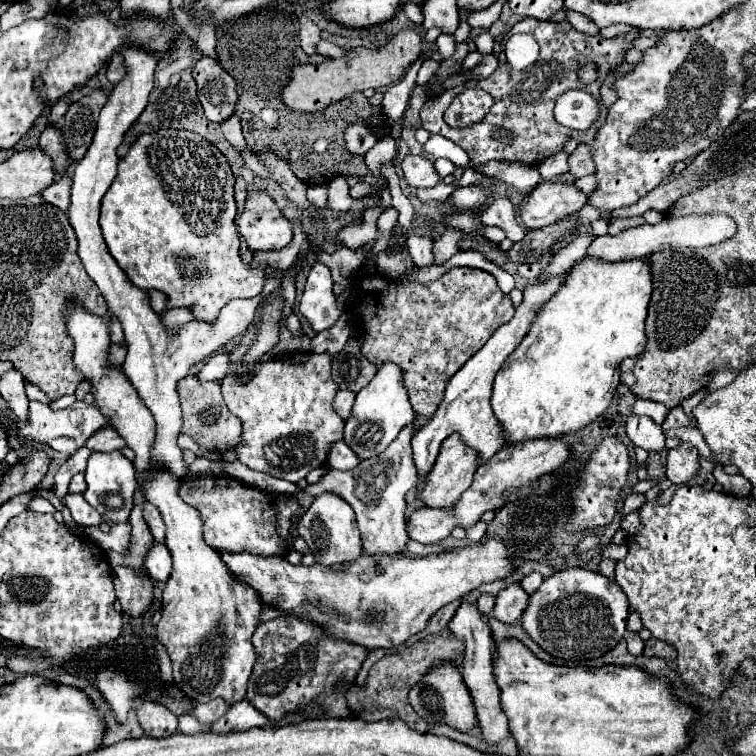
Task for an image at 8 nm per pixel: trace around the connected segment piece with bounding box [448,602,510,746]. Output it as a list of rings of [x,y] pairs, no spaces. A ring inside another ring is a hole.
[[[462,602],[460,608],[456,610],[454,618],[450,620],[448,628],[452,630],[452,634],[456,638],[462,638],[464,642],[464,660],[462,660],[462,676],[464,682],[472,694],[474,700],[474,708],[476,708],[476,718],[480,724],[480,732],[482,732],[482,740],[488,746],[496,746],[500,740],[508,738],[508,720],[504,716],[504,712],[500,710],[500,700],[498,700],[498,686],[494,684],[494,674],[492,674],[492,654],[494,654],[494,638],[492,632],[484,620],[484,616],[478,612],[476,604],[466,604]]]

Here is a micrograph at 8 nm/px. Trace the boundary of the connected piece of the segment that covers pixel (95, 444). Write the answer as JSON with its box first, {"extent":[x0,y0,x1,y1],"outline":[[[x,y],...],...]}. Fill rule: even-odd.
{"extent":[86,426,126,452],"outline":[[[104,426],[86,440],[86,446],[96,452],[114,452],[124,448],[126,442],[122,440],[122,436],[118,436],[118,432],[114,432],[114,428]]]}

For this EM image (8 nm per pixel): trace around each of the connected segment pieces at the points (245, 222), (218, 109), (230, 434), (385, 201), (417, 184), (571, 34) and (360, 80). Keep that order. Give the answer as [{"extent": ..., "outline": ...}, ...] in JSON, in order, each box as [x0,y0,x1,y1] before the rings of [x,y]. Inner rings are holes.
[{"extent":[236,190,292,252],"outline":[[[260,190],[246,198],[246,208],[236,222],[252,252],[282,250],[292,242],[292,224],[280,214],[274,200]]]},{"extent":[194,58,238,124],"outline":[[[202,58],[194,66],[194,80],[206,118],[218,124],[228,120],[238,104],[234,78],[214,58]]]},{"extent":[178,374,242,454],"outline":[[[190,374],[180,380],[178,384],[178,394],[180,394],[180,404],[182,404],[182,432],[188,434],[198,446],[202,446],[208,452],[220,452],[224,454],[226,450],[236,450],[240,444],[240,434],[242,434],[242,420],[238,416],[230,414],[222,394],[220,394],[220,384],[218,382],[200,382],[196,374]]]},{"extent":[340,189,392,248],"outline":[[[385,189],[379,195],[380,202],[364,211],[360,224],[352,224],[346,226],[344,230],[340,230],[340,242],[346,248],[358,248],[362,244],[372,242],[378,236],[376,220],[388,208],[392,207],[392,198],[390,190]]]},{"extent":[402,156,444,188],"outline":[[[406,156],[402,162],[404,178],[414,188],[434,188],[444,178],[438,174],[436,166],[422,156]]]},{"extent":[420,18,638,168],"outline":[[[524,18],[520,22],[516,22],[510,30],[510,34],[518,34],[518,32],[528,32],[536,38],[538,46],[540,46],[540,56],[538,60],[524,68],[524,70],[512,70],[508,66],[508,62],[504,60],[504,54],[500,54],[500,64],[498,68],[494,70],[492,76],[480,80],[480,82],[470,82],[466,86],[460,86],[460,88],[452,88],[452,90],[444,90],[440,96],[436,98],[430,98],[422,110],[420,110],[420,118],[422,118],[422,126],[428,130],[428,132],[434,132],[434,134],[442,134],[444,138],[452,140],[452,142],[460,142],[460,146],[468,152],[470,156],[470,164],[474,168],[478,166],[484,166],[488,160],[496,160],[496,162],[518,162],[518,164],[526,164],[526,166],[536,166],[540,164],[544,158],[552,156],[554,152],[560,152],[562,150],[562,144],[568,136],[572,136],[576,142],[586,142],[590,140],[590,136],[594,136],[594,132],[598,130],[598,124],[596,126],[590,126],[588,130],[572,130],[572,128],[566,128],[562,124],[558,124],[554,120],[554,102],[556,98],[562,94],[562,92],[568,92],[568,90],[574,90],[574,88],[584,88],[578,84],[576,80],[576,70],[580,64],[584,62],[596,62],[598,64],[598,70],[600,70],[600,78],[598,82],[586,86],[586,90],[598,98],[598,90],[600,90],[600,84],[604,82],[608,70],[616,68],[620,62],[622,62],[622,54],[632,48],[632,40],[638,36],[636,32],[634,34],[628,34],[628,36],[618,36],[618,38],[610,38],[610,40],[604,40],[602,36],[586,36],[586,34],[580,34],[576,28],[572,28],[570,22],[542,22],[542,20],[536,20],[536,18]],[[464,88],[482,88],[486,92],[490,92],[494,96],[494,106],[492,110],[486,114],[486,118],[476,124],[474,128],[462,132],[462,130],[450,130],[444,120],[442,120],[442,114],[444,110],[448,108],[448,104],[464,90]],[[492,128],[506,128],[514,134],[514,140],[510,144],[502,144],[502,142],[494,142],[490,138],[490,130]]]},{"extent":[280,28,422,112],"outline":[[[406,28],[398,36],[394,36],[384,48],[378,48],[378,50],[354,48],[344,58],[338,58],[338,60],[326,60],[318,66],[312,66],[312,64],[298,66],[292,72],[292,80],[288,82],[288,86],[282,88],[280,96],[294,110],[320,112],[328,108],[332,102],[340,102],[356,90],[364,92],[368,88],[374,88],[374,90],[386,88],[398,82],[404,76],[404,70],[420,56],[420,44],[422,44],[420,34]]]}]

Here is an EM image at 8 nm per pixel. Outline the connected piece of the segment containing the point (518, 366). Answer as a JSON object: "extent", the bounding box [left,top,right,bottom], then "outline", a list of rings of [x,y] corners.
{"extent":[490,256,652,446],"outline":[[[584,256],[582,260],[576,262],[576,266],[572,268],[566,284],[560,288],[560,292],[554,296],[554,300],[546,302],[546,308],[542,308],[542,312],[536,316],[536,322],[532,324],[530,332],[526,334],[522,344],[512,352],[512,356],[506,360],[506,364],[500,368],[500,372],[494,380],[494,392],[492,392],[490,404],[492,404],[494,416],[498,418],[498,424],[502,428],[504,444],[514,446],[514,444],[528,442],[528,440],[558,438],[558,436],[564,436],[564,434],[572,434],[572,432],[578,432],[578,430],[586,428],[588,424],[592,424],[598,416],[602,416],[608,410],[608,406],[612,404],[612,400],[616,396],[616,388],[620,384],[620,362],[624,358],[638,356],[646,346],[644,320],[646,320],[646,312],[648,312],[650,292],[652,292],[652,280],[650,280],[650,268],[648,268],[646,260],[626,260],[626,262],[618,262],[618,264],[606,264],[602,260],[590,260],[590,258]]]}

